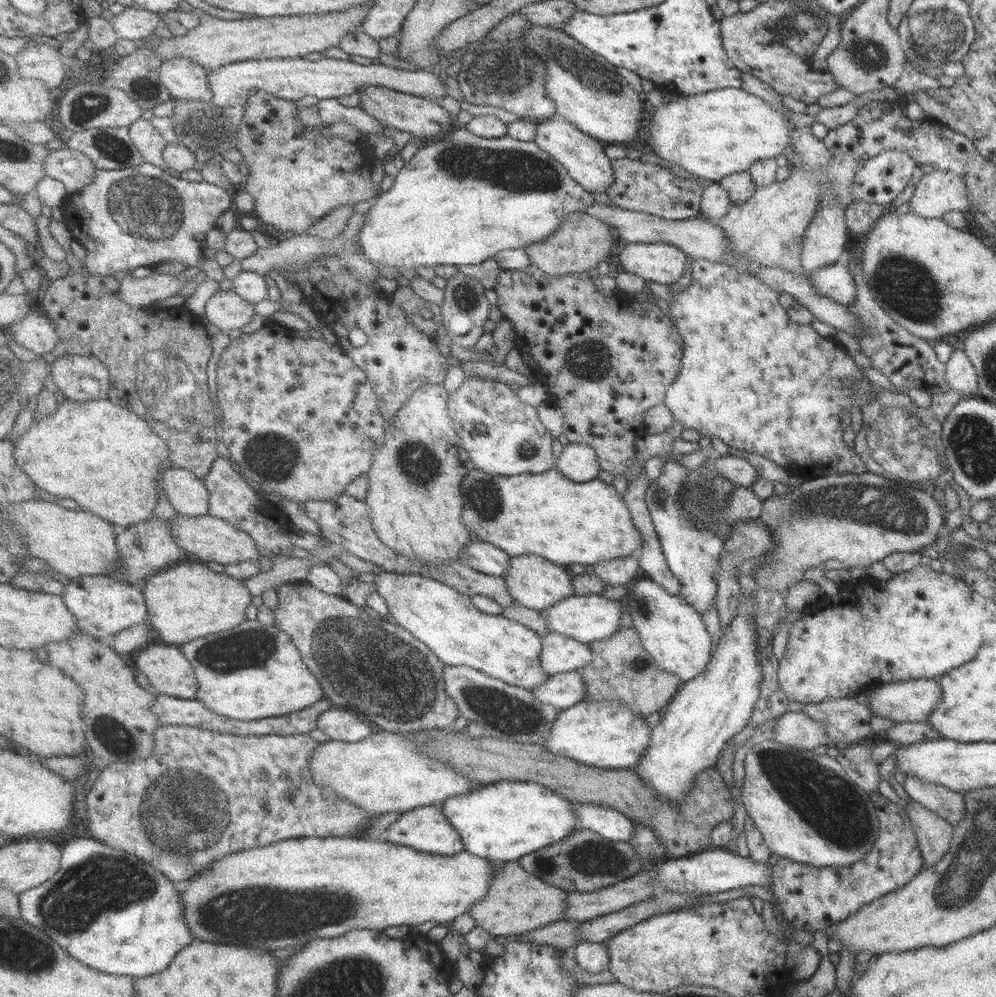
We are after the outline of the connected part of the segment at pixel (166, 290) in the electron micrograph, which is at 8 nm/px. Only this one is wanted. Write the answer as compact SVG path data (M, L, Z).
M134 274L121 277L120 297L133 306L148 308L156 301L175 296L189 281L178 275L151 274L137 278Z

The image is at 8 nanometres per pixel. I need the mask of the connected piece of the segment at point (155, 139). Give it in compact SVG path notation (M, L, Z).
M140 119L130 127L130 135L134 143L144 156L144 160L154 165L163 167L166 171L175 174L168 167L167 161L164 159L164 150L169 144L157 130L151 126L151 121Z

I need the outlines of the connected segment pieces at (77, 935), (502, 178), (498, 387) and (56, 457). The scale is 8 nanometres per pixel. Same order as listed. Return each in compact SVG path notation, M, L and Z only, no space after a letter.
M93 836L90 838L79 837L78 839L74 838L71 842L68 841L62 848L61 866L48 881L36 886L34 889L26 890L19 896L21 905L20 918L50 934L51 938L54 938L55 942L59 942L73 958L81 960L83 964L87 964L87 966L91 966L95 970L101 970L101 972L107 972L107 974L121 974L121 976L145 978L145 976L151 976L167 970L167 966L173 962L176 954L182 951L187 945L190 945L192 940L195 939L192 936L191 930L189 930L189 926L187 926L187 922L185 922L185 914L183 914L184 902L180 898L181 893L181 885L167 878L160 870L157 870L152 864L145 862L142 858L109 846L98 841Z
M466 127L457 128L449 132L440 140L424 146L417 150L410 161L404 163L399 173L395 176L394 185L387 191L381 193L370 209L366 213L366 219L357 234L360 252L370 258L373 264L383 264L393 268L421 268L432 267L442 264L453 264L455 266L478 265L487 259L493 258L499 251L507 249L524 249L530 244L549 238L559 228L562 220L571 213L582 212L593 203L593 196L585 190L581 184L577 183L569 171L553 158L551 154L545 152L536 141L520 141L508 134L502 137L482 137L470 132Z
M469 376L457 392L450 393L448 406L458 431L458 445L469 454L472 467L493 476L538 475L555 468L553 436L539 420L536 406L519 401L514 386Z
M65 398L55 414L37 416L23 436L11 438L11 441L16 448L14 455L18 465L43 492L47 490L61 498L73 498L83 509L106 518L119 530L151 519L159 498L157 488L163 488L157 483L159 466L163 460L169 460L172 453L169 443L149 422L108 398L87 402Z

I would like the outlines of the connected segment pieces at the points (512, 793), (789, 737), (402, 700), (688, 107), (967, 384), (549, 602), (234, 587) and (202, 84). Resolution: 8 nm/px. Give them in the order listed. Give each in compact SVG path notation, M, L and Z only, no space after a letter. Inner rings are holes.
M501 781L448 799L439 806L447 820L459 831L466 850L475 856L493 860L497 864L519 861L526 854L531 854L554 842L562 841L563 838L574 833L575 829L581 828L575 803L571 803L552 788L547 788L537 782Z
M785 711L777 717L771 740L779 744L812 750L817 746L831 745L826 730L801 711Z
M293 582L286 585L278 586L277 594L279 598L278 605L273 609L275 613L275 623L279 630L291 635L293 642L299 647L303 659L307 662L307 666L311 668L311 673L315 675L319 682L325 688L325 694L337 704L337 706L345 706L344 709L357 712L361 719L367 716L371 722L379 724L383 730L392 733L419 733L429 731L441 731L451 728L453 722L462 716L457 703L451 698L451 695L446 691L446 682L444 681L445 664L437 657L434 650L421 642L410 630L403 628L400 624L395 623L392 619L382 618L374 615L370 610L355 606L343 595L329 594L325 591L318 590L309 582Z
M723 88L709 90L703 94L681 95L678 98L653 108L647 124L646 147L653 150L659 158L676 164L695 174L700 180L718 183L728 174L747 171L751 163L762 158L775 158L788 145L789 121L768 107L764 100L742 89Z
M953 349L944 365L944 379L950 389L958 390L964 396L978 396L975 369L962 350Z
M536 555L511 557L511 566L504 577L507 589L517 604L533 610L551 609L551 606L555 606L557 602L567 600L567 598L580 593L579 589L575 590L575 582L572 580L569 568L555 565L553 562Z
M189 559L157 572L141 584L149 607L149 625L167 645L182 646L209 634L234 629L247 621L251 592L243 580L213 572L204 562Z
M173 58L162 62L160 80L175 99L208 101L215 98L207 70L191 58Z

